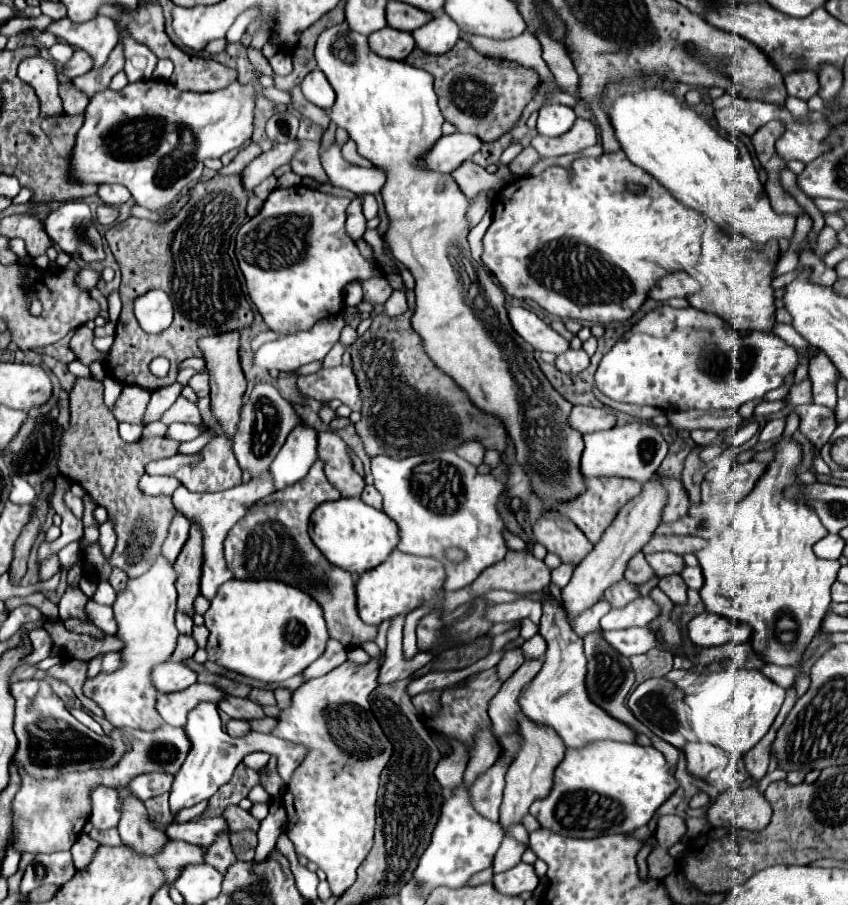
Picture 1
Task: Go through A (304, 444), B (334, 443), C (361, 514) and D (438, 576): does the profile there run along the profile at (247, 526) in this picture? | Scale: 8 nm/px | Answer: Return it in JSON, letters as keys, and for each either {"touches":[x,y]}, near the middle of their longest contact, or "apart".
{"A":{"touches":[300,479]},"B":{"touches":[327,478]},"C":{"touches":[318,547]},"D":{"touches":[358,609]}}

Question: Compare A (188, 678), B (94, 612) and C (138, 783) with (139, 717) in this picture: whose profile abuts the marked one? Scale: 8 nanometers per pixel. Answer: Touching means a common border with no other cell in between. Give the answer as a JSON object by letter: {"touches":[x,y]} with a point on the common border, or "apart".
{"A":{"touches":[150,676]},"B":{"touches":[115,620]},"C":"apart"}

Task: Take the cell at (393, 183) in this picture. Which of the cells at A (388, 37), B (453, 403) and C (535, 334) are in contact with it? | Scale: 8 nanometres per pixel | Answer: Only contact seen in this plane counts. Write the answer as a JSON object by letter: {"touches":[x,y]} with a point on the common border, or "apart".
{"A":{"touches":[382,54]},"B":{"touches":[451,376]},"C":{"touches":[515,331]}}

